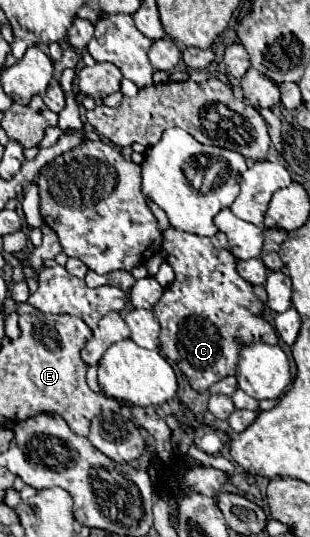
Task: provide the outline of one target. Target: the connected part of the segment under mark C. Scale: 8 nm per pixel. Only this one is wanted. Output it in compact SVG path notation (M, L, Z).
M169 227L163 233L163 249L167 249L169 253L167 263L175 271L175 281L165 287L161 299L151 309L161 323L161 351L165 357L177 363L177 367L183 371L195 391L207 391L213 383L237 373L237 357L241 345L253 341L265 341L269 345L275 345L277 335L263 317L263 303L253 295L253 285L237 273L237 259L229 251L225 233L219 231L213 237L199 237Z

